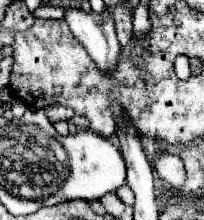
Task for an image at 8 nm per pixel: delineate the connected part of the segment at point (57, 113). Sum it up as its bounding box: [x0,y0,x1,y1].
[45,107,75,123]

